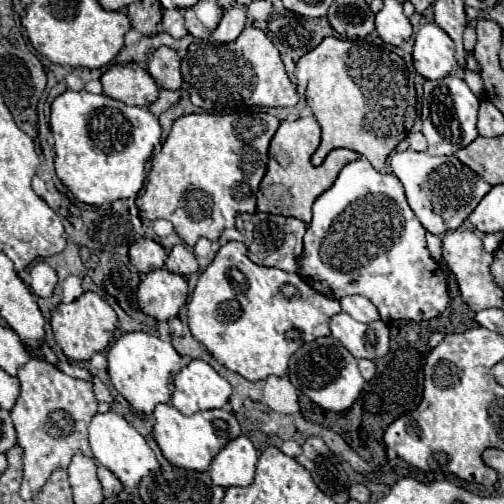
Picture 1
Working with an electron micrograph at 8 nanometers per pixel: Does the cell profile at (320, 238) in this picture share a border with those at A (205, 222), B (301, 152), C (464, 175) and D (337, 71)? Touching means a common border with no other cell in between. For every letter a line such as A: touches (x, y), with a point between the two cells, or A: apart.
A: apart
B: touches (329, 187)
C: touches (407, 200)
D: touches (371, 164)

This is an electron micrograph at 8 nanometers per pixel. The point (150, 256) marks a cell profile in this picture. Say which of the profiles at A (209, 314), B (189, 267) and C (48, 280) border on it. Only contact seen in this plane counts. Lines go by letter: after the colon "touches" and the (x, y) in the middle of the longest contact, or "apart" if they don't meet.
A: apart
B: touches (165, 259)
C: apart

